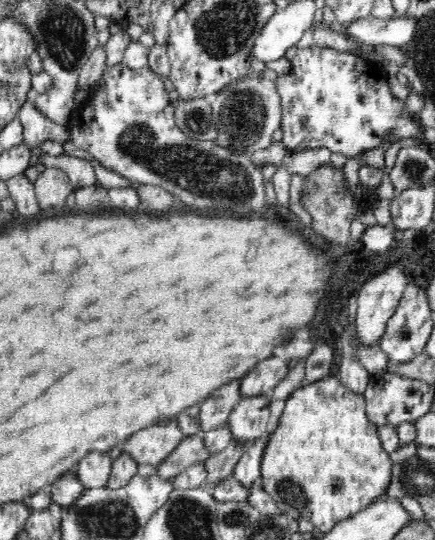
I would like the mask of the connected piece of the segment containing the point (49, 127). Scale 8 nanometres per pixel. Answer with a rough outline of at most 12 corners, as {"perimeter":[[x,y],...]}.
{"perimeter":[[28,96],[17,115],[24,141],[33,148],[46,141],[70,141],[65,126],[43,113]]}

